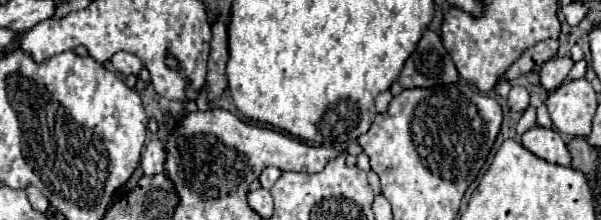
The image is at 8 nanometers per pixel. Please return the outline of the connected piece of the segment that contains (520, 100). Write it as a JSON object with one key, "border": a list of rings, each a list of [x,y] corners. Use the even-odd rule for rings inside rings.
{"border":[[[514,85],[508,93],[508,99],[506,99],[508,107],[514,109],[514,111],[524,111],[528,107],[528,91],[526,87],[522,85]]]}

